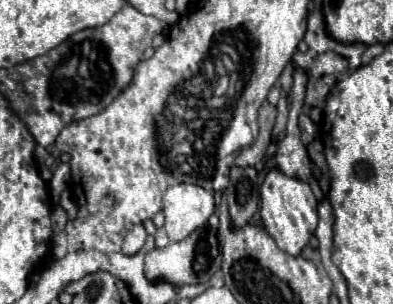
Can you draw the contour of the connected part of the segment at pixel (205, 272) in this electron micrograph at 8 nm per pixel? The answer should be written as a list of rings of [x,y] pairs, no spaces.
[[[202,226],[180,242],[170,242],[164,248],[150,250],[144,258],[144,274],[150,282],[164,280],[164,282],[170,282],[172,286],[204,284],[216,274],[220,264],[222,264],[222,252],[216,238],[216,230],[210,226]]]

